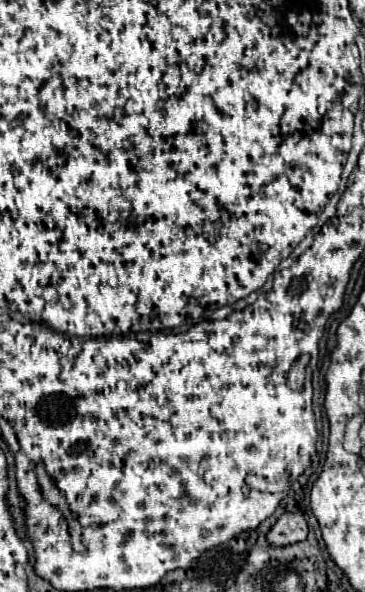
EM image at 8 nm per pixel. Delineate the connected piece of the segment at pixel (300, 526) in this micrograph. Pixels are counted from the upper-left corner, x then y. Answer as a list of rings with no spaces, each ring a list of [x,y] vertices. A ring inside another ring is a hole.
[[[284,514],[276,526],[268,532],[268,542],[272,546],[286,546],[306,540],[308,524],[300,514]]]

